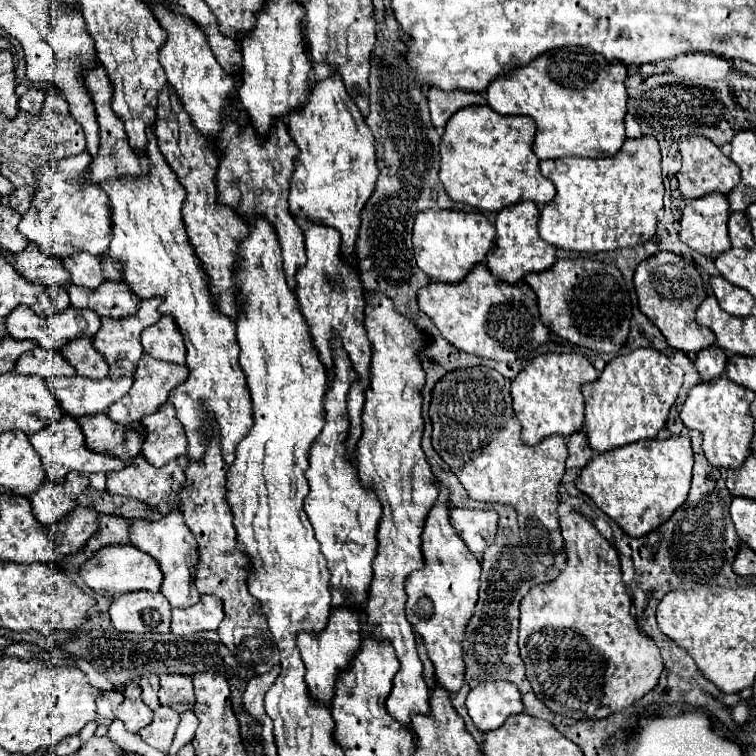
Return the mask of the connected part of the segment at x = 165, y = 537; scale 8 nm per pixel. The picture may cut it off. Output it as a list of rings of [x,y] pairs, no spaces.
[[[171,510],[169,514],[165,514],[161,520],[135,520],[129,528],[129,542],[133,546],[137,546],[139,550],[147,552],[149,556],[153,556],[163,572],[163,584],[161,584],[161,594],[169,600],[171,606],[191,606],[195,602],[199,602],[201,594],[195,588],[195,536],[193,532],[187,528],[183,514],[179,510]]]

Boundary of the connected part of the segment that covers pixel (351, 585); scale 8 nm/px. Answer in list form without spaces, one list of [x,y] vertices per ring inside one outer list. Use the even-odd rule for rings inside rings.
[[[339,336],[331,338],[331,346],[333,346],[333,380],[327,388],[325,394],[325,426],[323,432],[319,434],[319,438],[313,442],[311,446],[311,454],[309,454],[309,468],[305,472],[305,478],[309,480],[309,494],[305,498],[305,512],[315,528],[315,536],[321,544],[321,552],[327,558],[327,566],[331,572],[331,594],[333,606],[341,606],[345,602],[345,594],[351,598],[351,602],[355,606],[363,606],[363,602],[367,600],[367,588],[371,584],[371,564],[375,558],[375,550],[377,550],[377,526],[379,526],[379,518],[381,518],[381,506],[379,506],[379,498],[375,492],[365,490],[365,486],[361,486],[361,478],[357,472],[355,462],[351,462],[349,452],[347,452],[347,436],[349,436],[349,416],[347,416],[347,392],[349,388],[359,380],[359,374],[355,372],[355,368],[349,362],[347,352],[341,346]]]

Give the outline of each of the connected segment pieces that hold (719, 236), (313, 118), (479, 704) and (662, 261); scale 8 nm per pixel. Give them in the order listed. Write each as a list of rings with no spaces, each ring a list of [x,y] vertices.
[[[711,192],[701,198],[689,200],[681,216],[681,242],[689,244],[693,250],[705,256],[719,256],[731,248],[727,220],[729,220],[729,202],[721,192]]]
[[[339,74],[317,80],[309,88],[309,96],[301,110],[293,110],[287,118],[289,134],[299,148],[291,176],[289,212],[313,220],[317,224],[333,226],[341,232],[341,246],[345,256],[353,256],[355,238],[359,232],[359,214],[367,202],[367,196],[375,190],[379,176],[375,164],[373,134],[345,90]]]
[[[491,680],[475,686],[467,696],[467,712],[481,732],[495,730],[503,722],[523,712],[521,694],[515,684],[503,680]]]
[[[657,252],[637,266],[635,290],[641,312],[661,330],[661,334],[673,348],[693,356],[699,350],[715,344],[715,334],[711,334],[707,326],[699,326],[695,322],[695,310],[705,300],[705,290],[693,262],[673,252]]]

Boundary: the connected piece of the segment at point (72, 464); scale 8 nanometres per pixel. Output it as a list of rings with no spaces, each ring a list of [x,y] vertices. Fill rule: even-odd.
[[[65,414],[59,422],[51,424],[51,426],[45,426],[43,430],[35,432],[29,436],[29,442],[33,444],[33,448],[41,454],[43,458],[43,466],[45,466],[45,472],[47,472],[47,480],[49,482],[63,482],[65,474],[69,470],[77,470],[81,474],[91,474],[91,472],[111,472],[111,470],[123,470],[125,462],[117,456],[111,456],[111,454],[99,454],[99,452],[93,452],[85,446],[85,438],[83,438],[83,432],[77,424],[75,418],[71,418],[69,414]]]

